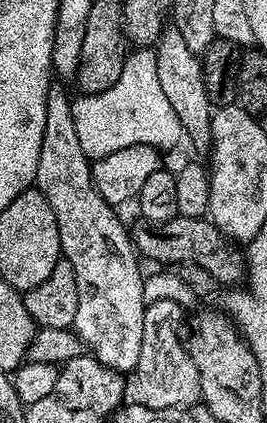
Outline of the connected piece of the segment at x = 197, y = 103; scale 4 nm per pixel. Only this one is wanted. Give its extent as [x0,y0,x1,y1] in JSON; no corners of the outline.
[154,26,214,153]

